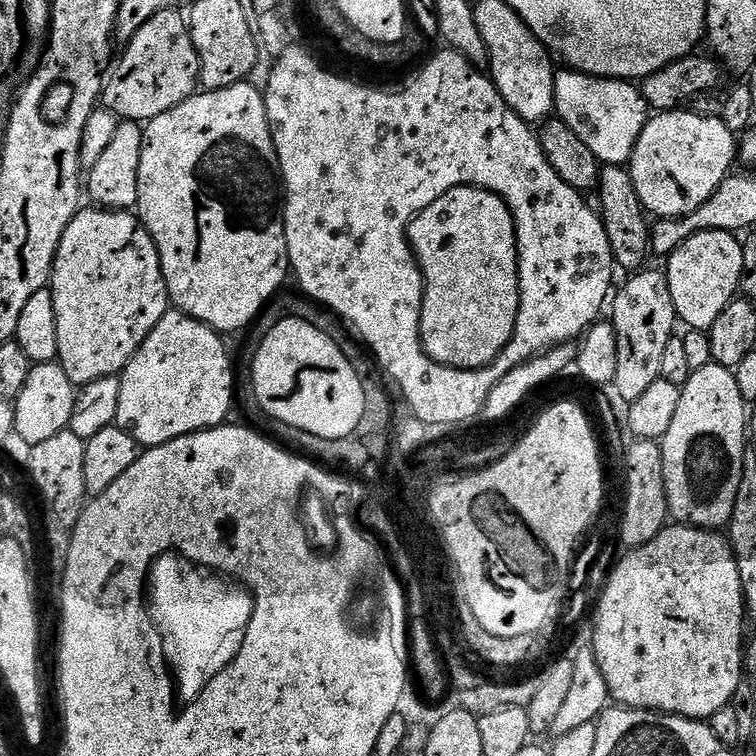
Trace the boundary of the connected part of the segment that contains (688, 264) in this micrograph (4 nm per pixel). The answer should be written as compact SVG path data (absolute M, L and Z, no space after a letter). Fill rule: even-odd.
M722 230L699 232L667 257L666 271L670 295L674 298L676 319L681 325L697 332L708 332L718 322L726 306L741 291L743 243L733 233Z

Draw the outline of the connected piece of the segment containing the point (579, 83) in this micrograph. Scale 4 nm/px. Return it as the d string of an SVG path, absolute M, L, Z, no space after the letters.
M575 70L557 71L554 78L554 112L578 139L590 149L601 165L627 165L634 146L650 119L646 98L635 83L612 80L608 76L591 76Z

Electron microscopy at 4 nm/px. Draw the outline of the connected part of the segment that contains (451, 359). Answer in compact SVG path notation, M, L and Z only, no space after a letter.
M469 184L458 186L454 190L446 190L446 194L442 194L442 198L438 198L438 202L430 202L430 206L426 210L422 210L410 222L408 245L411 246L412 253L416 255L416 265L420 267L420 273L424 279L424 301L420 315L420 341L424 347L424 353L442 366L457 368L463 372L476 372L480 368L489 368L494 362L494 358L498 358L498 354L502 354L502 350L506 350L506 346L514 334L520 305L520 259L516 245L516 223L506 202L498 194L488 192L485 188L472 188Z

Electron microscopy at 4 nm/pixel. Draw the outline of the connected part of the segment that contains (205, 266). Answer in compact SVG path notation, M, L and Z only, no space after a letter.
M252 82L213 92L204 90L174 106L174 110L147 121L143 129L135 211L154 238L169 301L221 334L247 329L290 276L280 159L274 150L263 91Z

